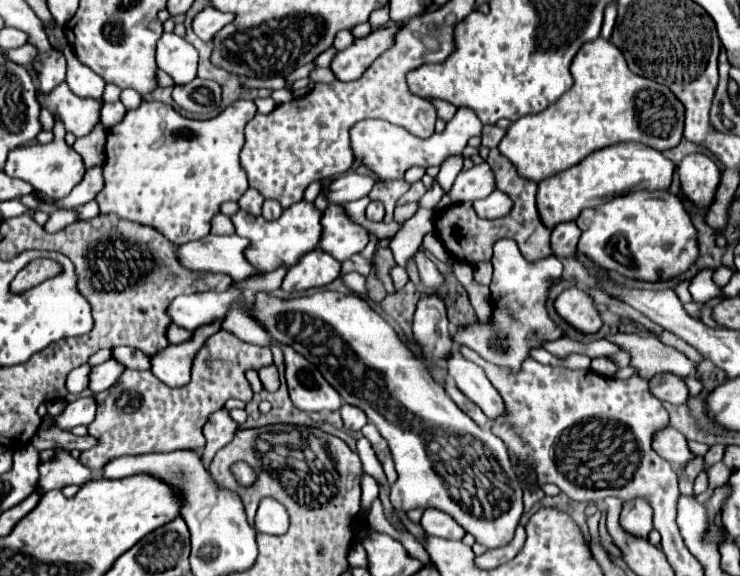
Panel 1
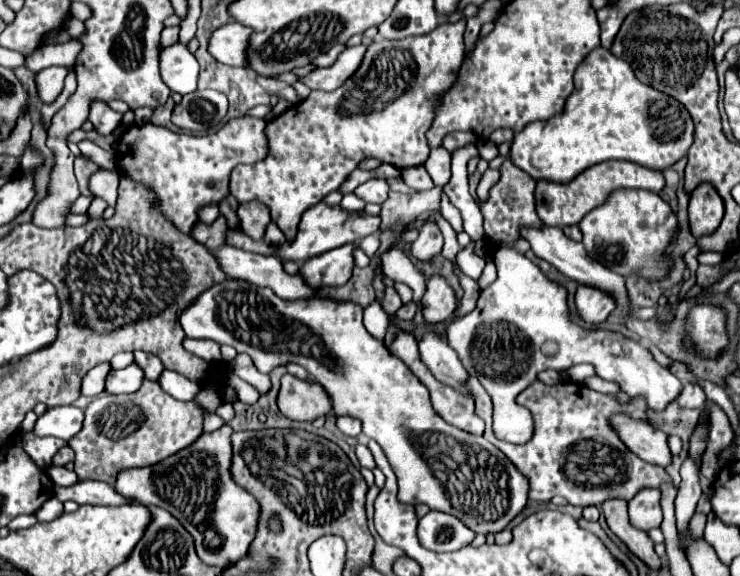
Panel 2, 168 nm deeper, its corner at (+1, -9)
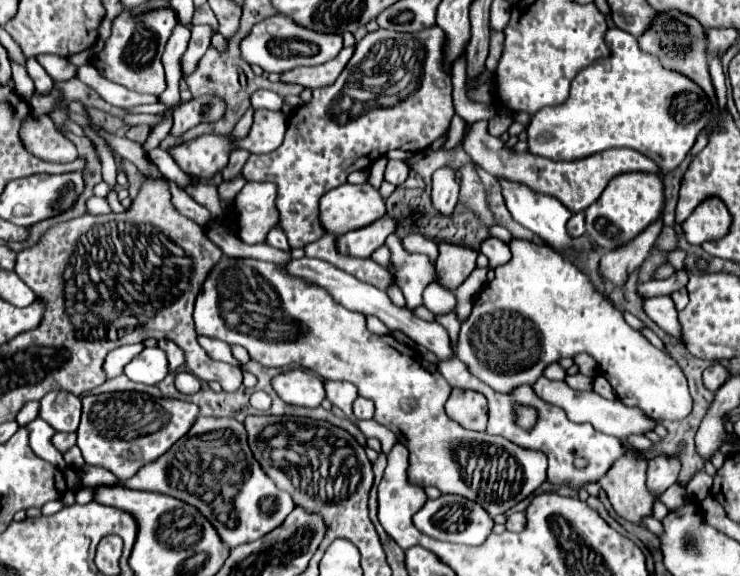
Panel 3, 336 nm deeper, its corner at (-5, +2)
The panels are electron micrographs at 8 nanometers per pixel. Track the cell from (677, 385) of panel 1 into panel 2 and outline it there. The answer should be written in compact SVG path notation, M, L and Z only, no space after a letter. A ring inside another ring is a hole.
M686 383L674 403L678 403L684 409L702 409L704 407L704 399L706 399L706 395L704 395L702 387Z

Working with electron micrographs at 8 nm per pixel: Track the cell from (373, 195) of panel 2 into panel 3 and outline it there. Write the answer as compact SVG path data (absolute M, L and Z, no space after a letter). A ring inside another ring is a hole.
M390 160L388 166L386 166L384 180L392 182L394 186L400 186L408 178L408 172L410 172L410 166L406 162L402 162L402 160Z

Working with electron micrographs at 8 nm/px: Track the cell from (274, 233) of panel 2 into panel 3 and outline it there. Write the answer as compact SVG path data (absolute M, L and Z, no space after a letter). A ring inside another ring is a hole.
M280 226L272 228L270 230L270 236L268 236L268 244L278 248L278 250L284 250L284 252L290 252L290 246L288 246L288 240L286 240L286 234L282 232Z

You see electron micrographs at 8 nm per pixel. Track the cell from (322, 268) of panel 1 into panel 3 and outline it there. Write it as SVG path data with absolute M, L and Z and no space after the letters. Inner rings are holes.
M382 216L380 220L364 226L364 228L342 234L338 238L338 248L342 248L342 252L350 252L350 256L370 258L372 252L376 248L380 248L392 232L396 232L396 226L398 226L396 218Z

